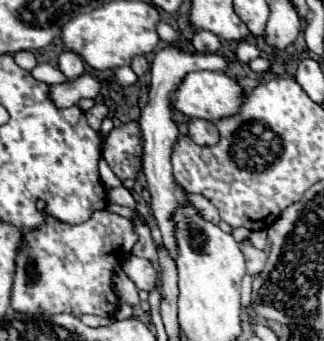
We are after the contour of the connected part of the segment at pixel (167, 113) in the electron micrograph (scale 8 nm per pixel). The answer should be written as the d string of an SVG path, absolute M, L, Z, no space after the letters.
M166 46L160 52L156 52L154 62L152 62L152 82L150 82L150 92L148 92L148 104L144 106L140 114L140 126L142 126L142 136L144 136L144 174L148 180L148 190L150 190L150 204L152 204L152 214L158 222L158 228L162 232L162 242L170 254L170 258L176 260L178 250L176 250L176 224L174 224L174 212L178 208L188 206L188 192L176 184L172 176L172 148L180 136L178 126L174 122L174 110L172 110L172 98L178 88L178 84L184 80L184 76L192 70L214 70L214 72L226 72L228 64L222 56L217 54L203 54L184 52L178 46Z

